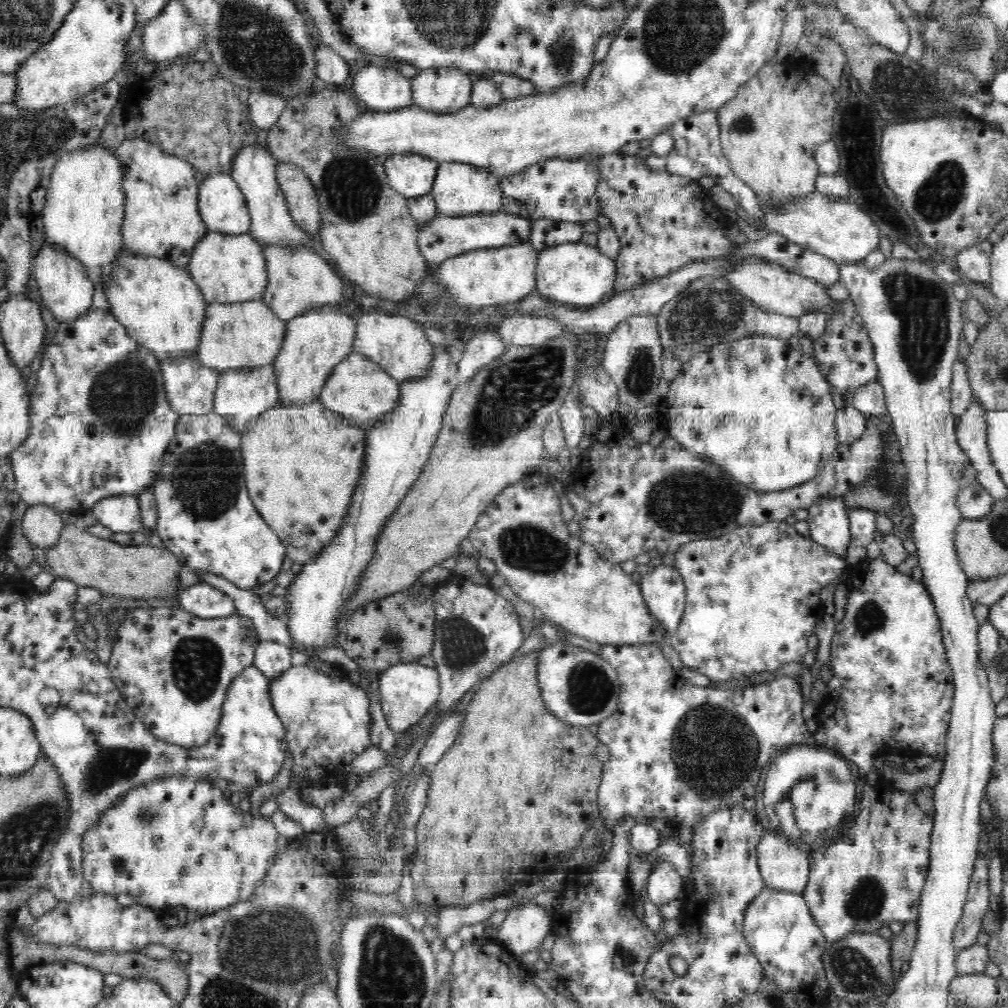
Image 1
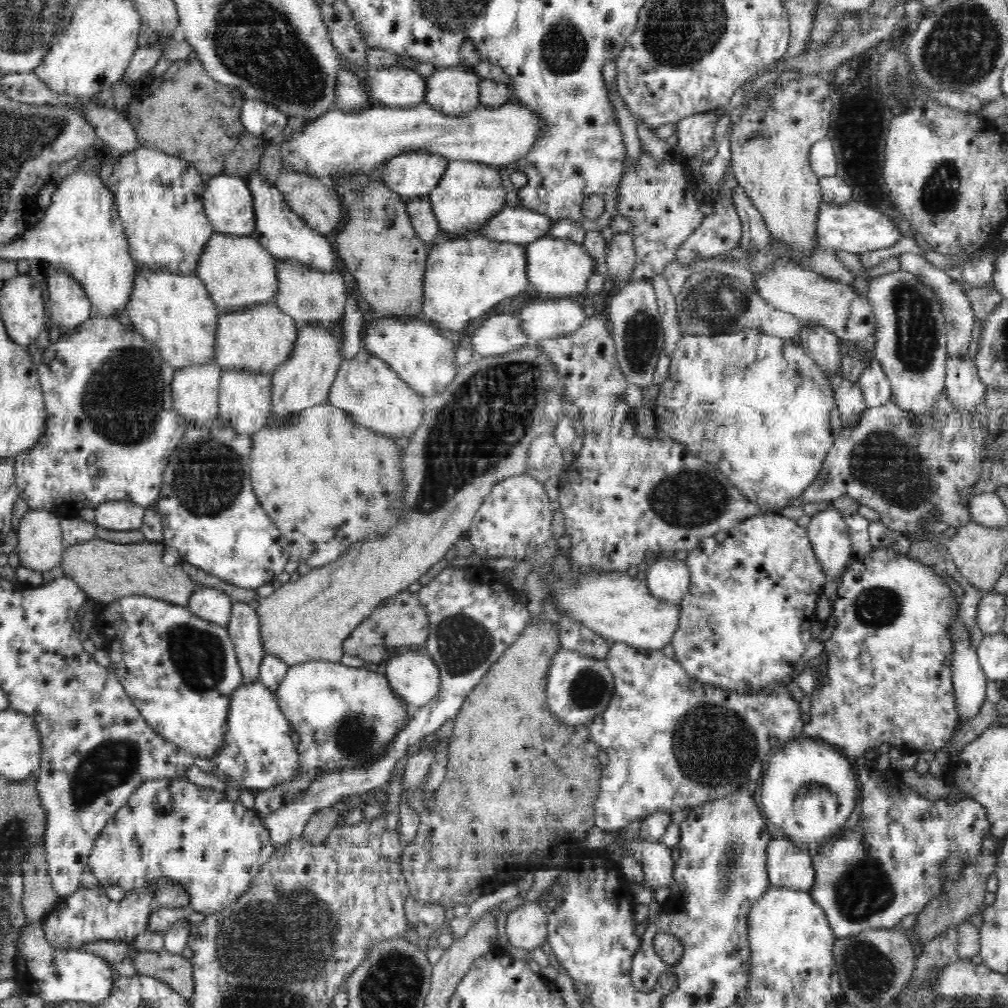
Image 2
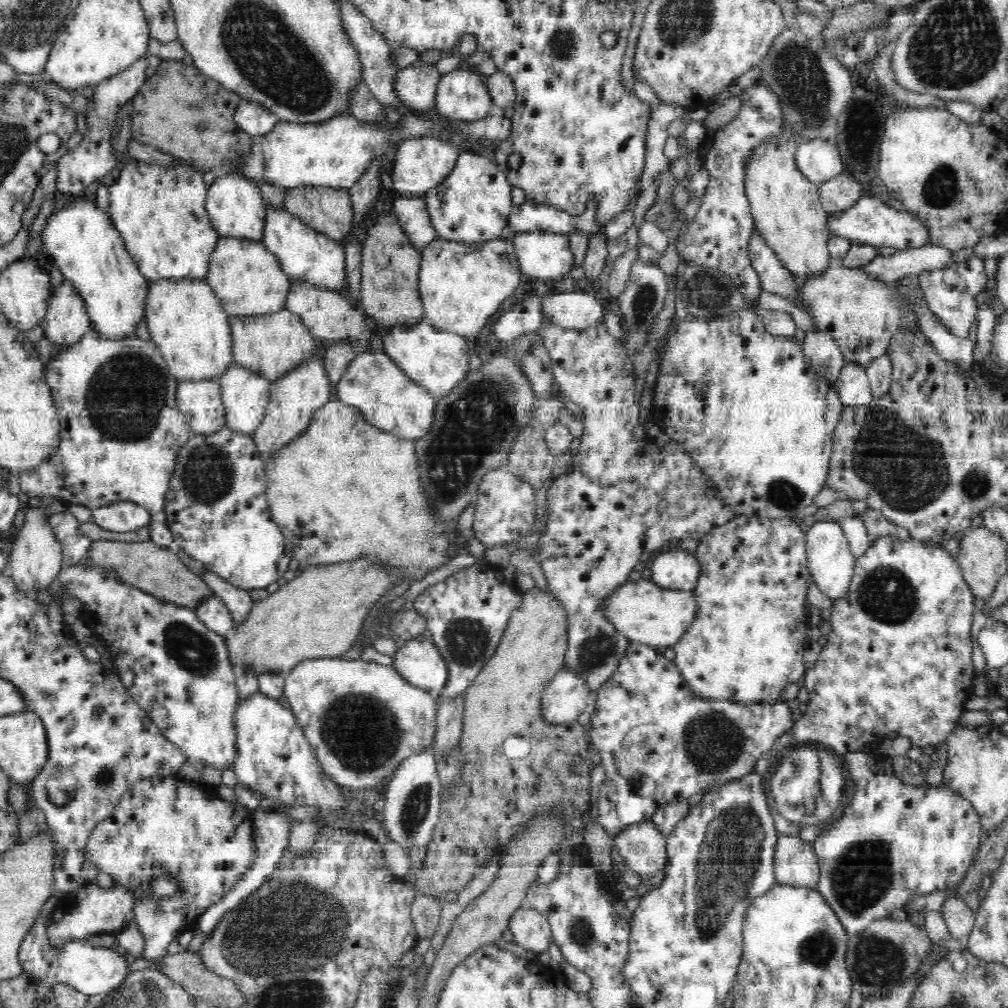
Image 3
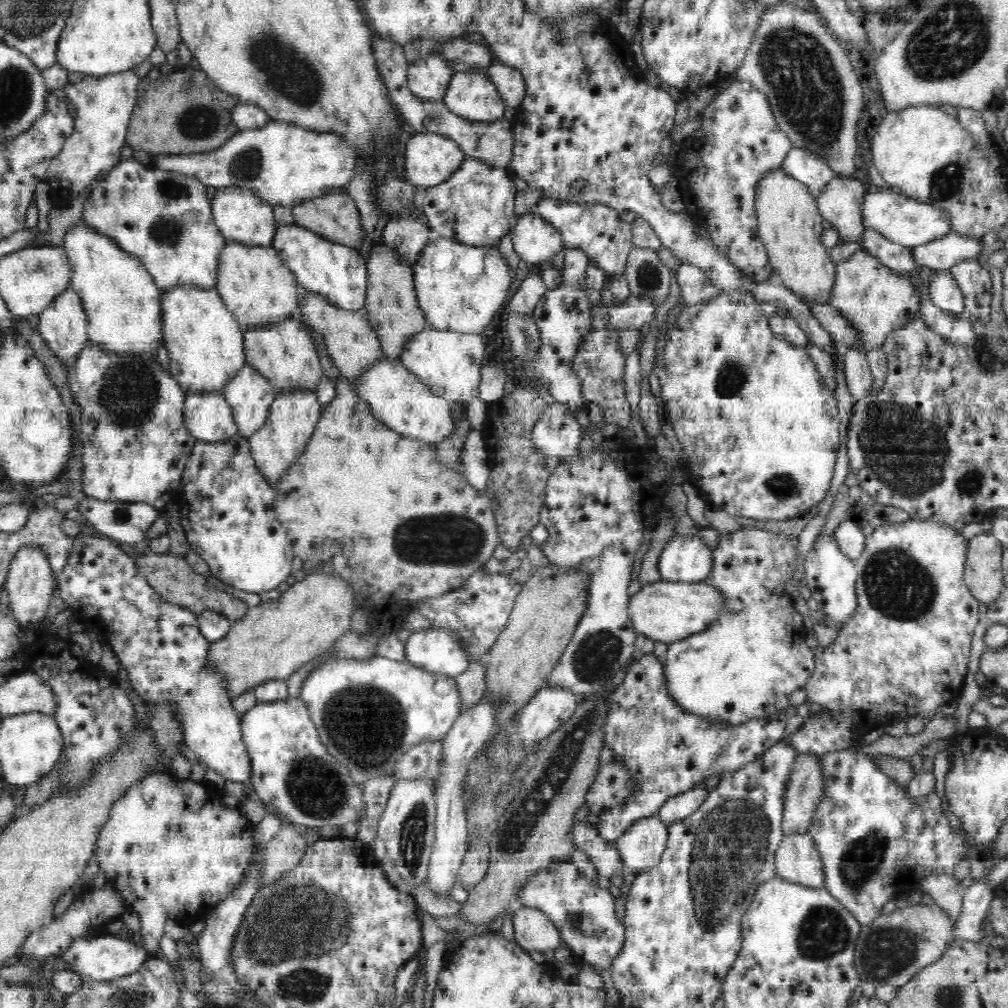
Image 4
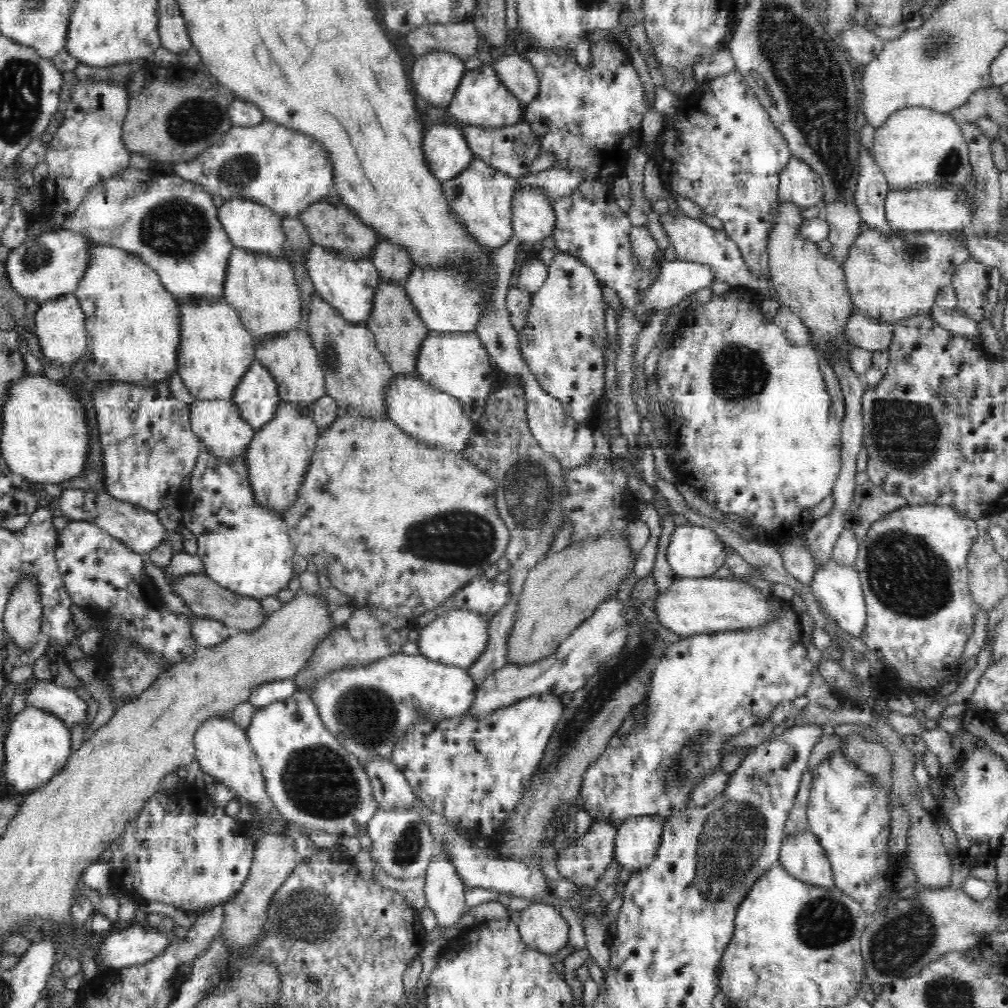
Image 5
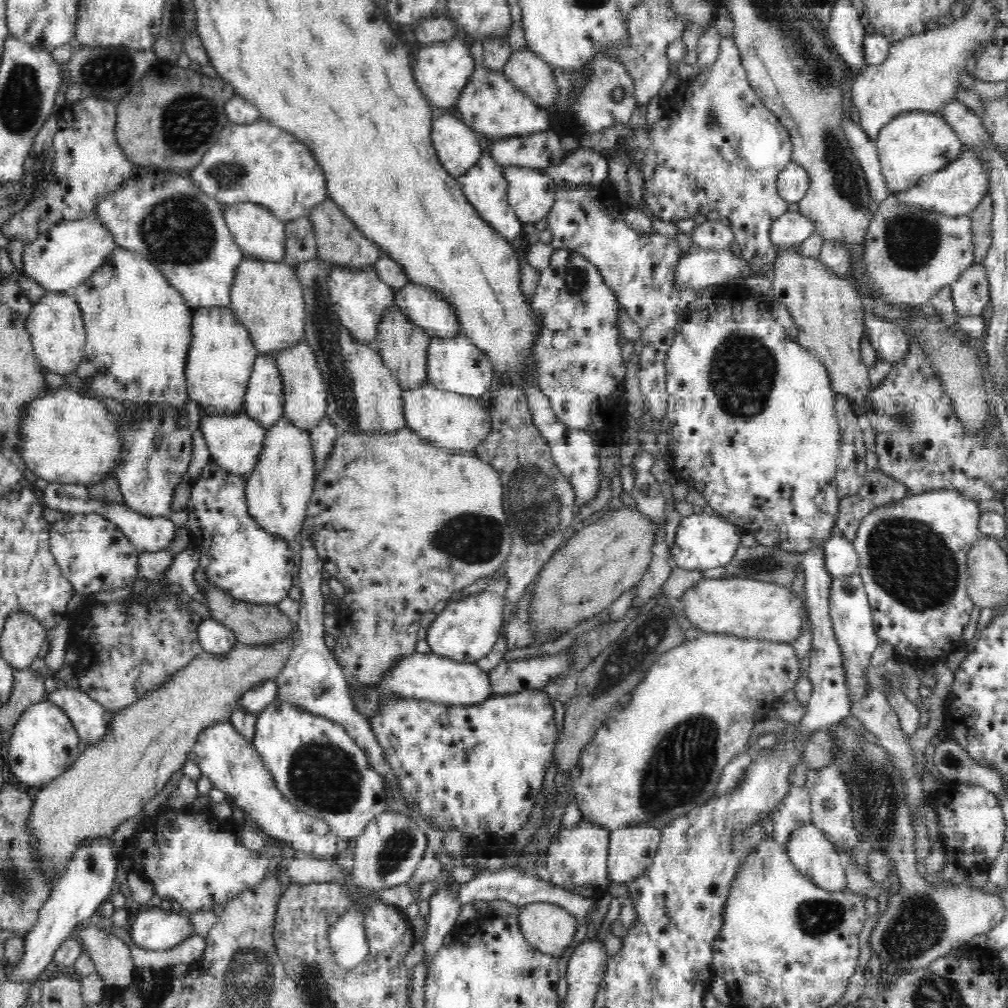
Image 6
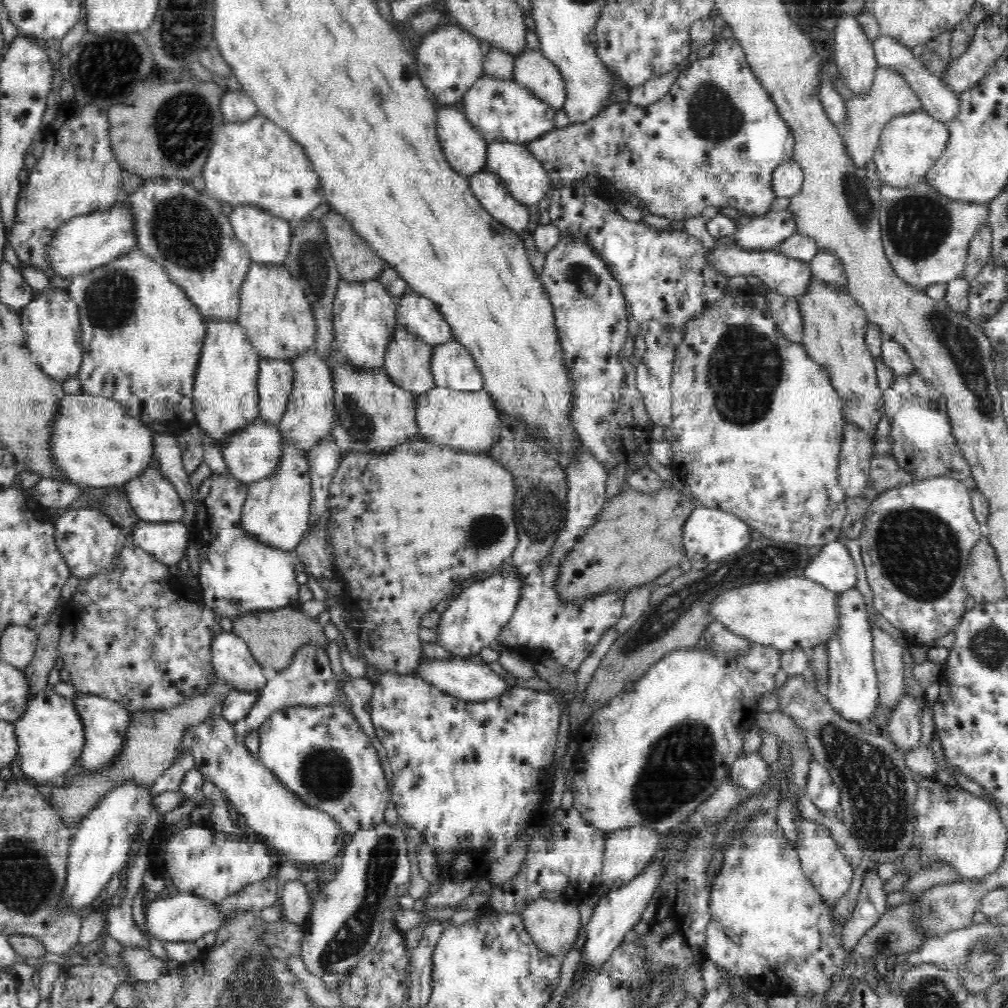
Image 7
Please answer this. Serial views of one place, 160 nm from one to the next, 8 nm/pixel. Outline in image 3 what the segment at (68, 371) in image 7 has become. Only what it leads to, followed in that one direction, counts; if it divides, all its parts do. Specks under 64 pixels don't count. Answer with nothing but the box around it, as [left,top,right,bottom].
[42,281,91,348]

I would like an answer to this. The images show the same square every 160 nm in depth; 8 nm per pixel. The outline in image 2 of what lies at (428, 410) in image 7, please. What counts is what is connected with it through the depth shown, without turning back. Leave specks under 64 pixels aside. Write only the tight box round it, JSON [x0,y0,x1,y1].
[327,352,426,440]

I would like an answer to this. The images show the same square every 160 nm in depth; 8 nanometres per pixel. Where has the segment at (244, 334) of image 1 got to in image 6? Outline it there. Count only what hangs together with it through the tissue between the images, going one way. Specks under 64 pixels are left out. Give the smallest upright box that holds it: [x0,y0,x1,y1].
[271,340,327,430]

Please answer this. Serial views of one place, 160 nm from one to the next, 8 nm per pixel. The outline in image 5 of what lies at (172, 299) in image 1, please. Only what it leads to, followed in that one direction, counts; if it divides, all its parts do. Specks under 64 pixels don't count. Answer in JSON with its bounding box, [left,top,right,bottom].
[177,298,255,400]

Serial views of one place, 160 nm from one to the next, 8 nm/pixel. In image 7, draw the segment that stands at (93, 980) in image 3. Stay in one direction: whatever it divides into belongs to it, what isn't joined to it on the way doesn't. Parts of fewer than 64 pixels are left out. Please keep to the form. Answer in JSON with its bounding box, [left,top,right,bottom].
[146,891,224,941]

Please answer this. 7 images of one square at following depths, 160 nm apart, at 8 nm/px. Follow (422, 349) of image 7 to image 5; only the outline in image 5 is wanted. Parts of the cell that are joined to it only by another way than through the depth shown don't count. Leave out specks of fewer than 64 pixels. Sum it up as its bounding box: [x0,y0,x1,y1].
[364,280,430,376]

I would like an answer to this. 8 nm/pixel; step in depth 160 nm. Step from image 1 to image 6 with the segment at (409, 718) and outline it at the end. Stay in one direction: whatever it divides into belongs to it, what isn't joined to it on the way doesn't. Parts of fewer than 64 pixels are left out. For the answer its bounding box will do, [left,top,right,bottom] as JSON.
[427,586,506,663]

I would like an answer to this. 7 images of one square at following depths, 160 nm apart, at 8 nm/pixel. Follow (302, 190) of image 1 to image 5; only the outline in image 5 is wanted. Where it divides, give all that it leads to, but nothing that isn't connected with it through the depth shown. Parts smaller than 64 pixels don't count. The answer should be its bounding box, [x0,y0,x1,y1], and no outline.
[298,194,379,259]

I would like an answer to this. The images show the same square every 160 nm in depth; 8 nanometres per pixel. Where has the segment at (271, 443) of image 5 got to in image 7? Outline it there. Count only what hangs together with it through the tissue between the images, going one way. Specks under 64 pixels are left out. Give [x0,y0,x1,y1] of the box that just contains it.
[239,441,311,551]

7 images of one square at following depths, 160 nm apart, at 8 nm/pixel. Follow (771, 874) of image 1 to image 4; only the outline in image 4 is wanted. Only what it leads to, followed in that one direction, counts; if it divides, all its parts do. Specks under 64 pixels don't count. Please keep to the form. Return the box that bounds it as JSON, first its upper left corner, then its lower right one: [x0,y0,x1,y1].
[775,833,824,888]

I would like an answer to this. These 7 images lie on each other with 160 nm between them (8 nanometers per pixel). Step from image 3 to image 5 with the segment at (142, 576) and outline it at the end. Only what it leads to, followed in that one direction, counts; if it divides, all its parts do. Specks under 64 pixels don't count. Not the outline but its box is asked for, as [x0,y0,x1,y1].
[169,573,268,634]

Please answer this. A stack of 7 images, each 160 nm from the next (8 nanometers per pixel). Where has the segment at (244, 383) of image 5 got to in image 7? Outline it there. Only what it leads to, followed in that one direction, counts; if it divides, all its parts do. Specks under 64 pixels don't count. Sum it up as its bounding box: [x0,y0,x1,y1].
[257,359,294,425]

